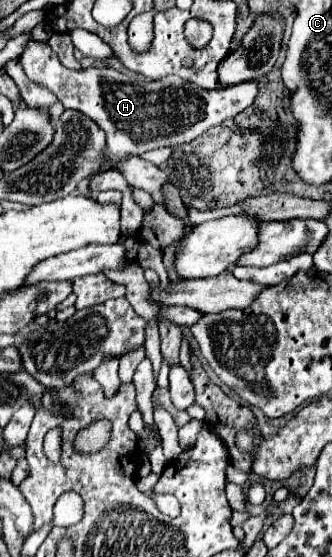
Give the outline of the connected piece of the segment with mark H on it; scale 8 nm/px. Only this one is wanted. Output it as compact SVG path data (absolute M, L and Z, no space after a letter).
M29 42L29 50L21 54L21 64L25 74L33 82L47 86L65 108L85 114L97 122L101 130L105 130L107 140L99 172L115 168L129 156L141 156L155 148L189 144L197 136L205 134L211 126L235 118L241 110L251 106L257 96L257 82L203 90L179 76L151 80L141 74L121 74L113 68L85 68L77 72L65 68L49 44L39 42Z

